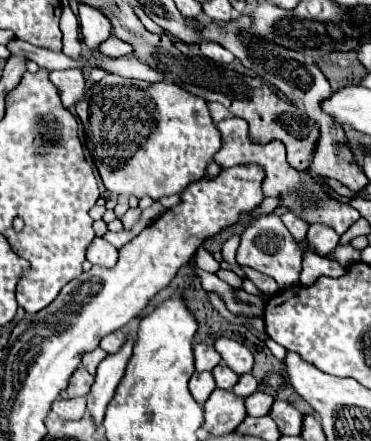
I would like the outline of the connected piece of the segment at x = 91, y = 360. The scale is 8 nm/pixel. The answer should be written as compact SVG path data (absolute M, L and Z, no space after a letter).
M97 347L97 349L93 349L93 351L89 351L89 353L85 353L85 355L83 355L83 367L85 367L91 375L95 375L97 365L99 365L105 357L107 357L107 355L105 355L105 351L101 351L101 349Z

